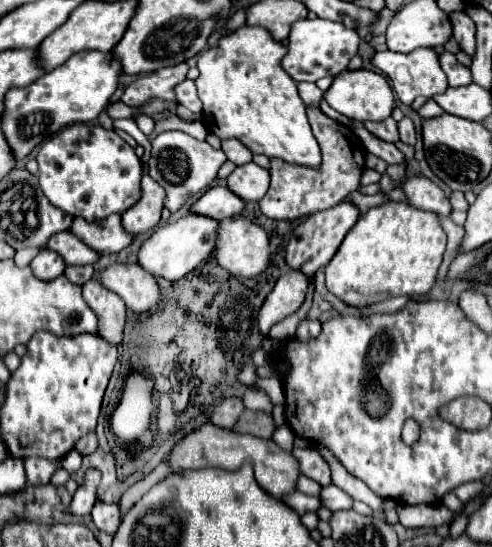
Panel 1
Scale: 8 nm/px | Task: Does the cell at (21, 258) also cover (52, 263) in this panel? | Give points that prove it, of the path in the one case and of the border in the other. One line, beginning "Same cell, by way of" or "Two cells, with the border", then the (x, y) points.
Two cells, with the border (29, 266), (30, 262), (32, 262), (32, 260), (38, 255), (39, 249)

